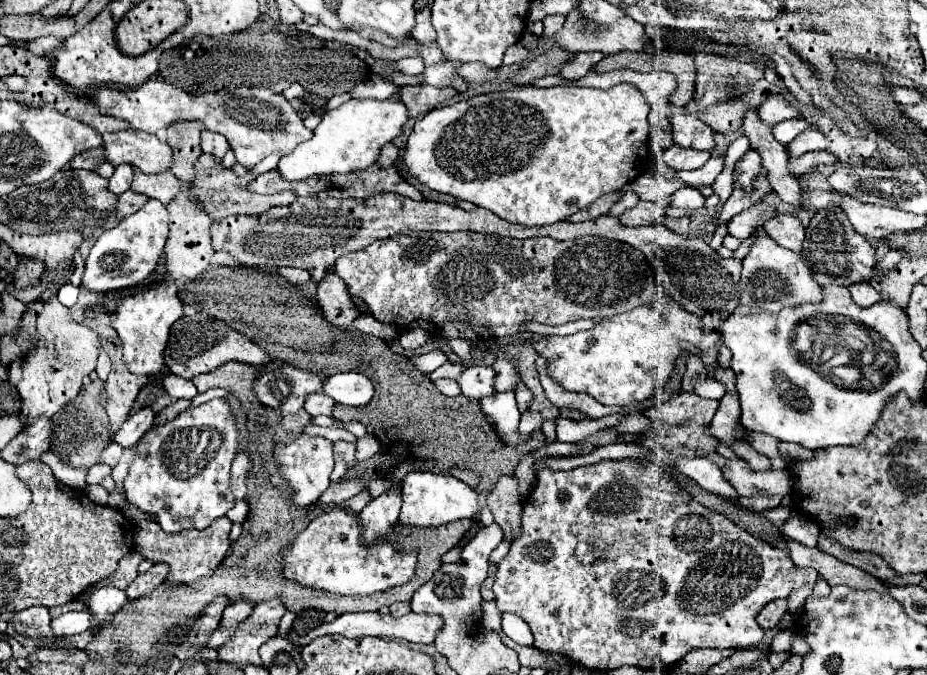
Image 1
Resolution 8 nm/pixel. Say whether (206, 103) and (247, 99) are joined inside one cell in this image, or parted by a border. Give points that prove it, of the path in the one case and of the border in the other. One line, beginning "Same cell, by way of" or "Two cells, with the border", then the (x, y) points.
Same cell, by way of (227, 100)

